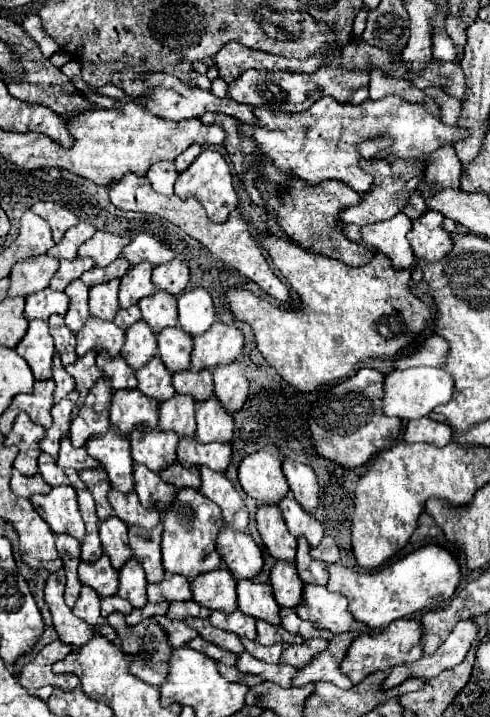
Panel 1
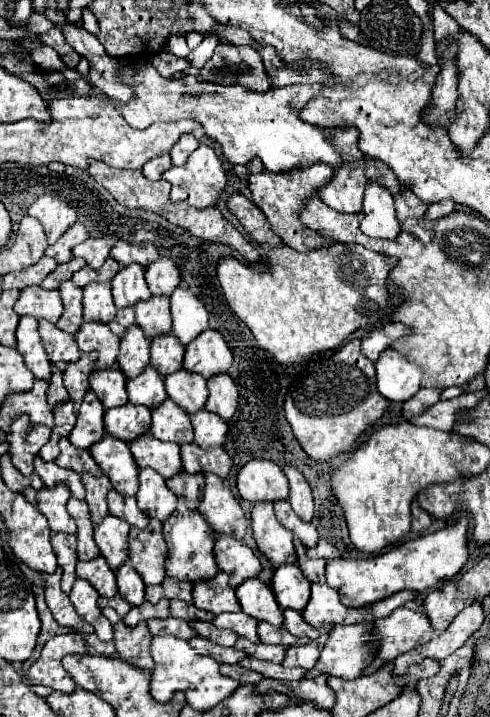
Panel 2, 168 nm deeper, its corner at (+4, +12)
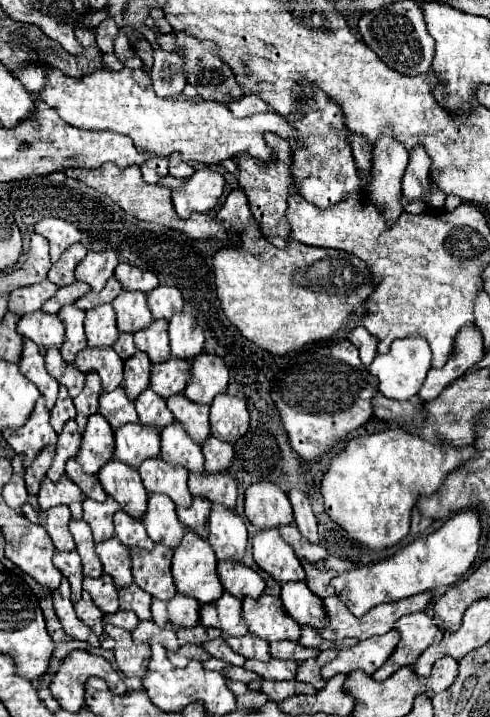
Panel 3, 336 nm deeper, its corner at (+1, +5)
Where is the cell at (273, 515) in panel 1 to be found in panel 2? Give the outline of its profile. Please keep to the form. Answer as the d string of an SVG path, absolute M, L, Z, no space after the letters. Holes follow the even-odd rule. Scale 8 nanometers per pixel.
M256 504L252 508L252 536L258 550L272 562L274 568L296 562L292 532L278 524L272 504Z

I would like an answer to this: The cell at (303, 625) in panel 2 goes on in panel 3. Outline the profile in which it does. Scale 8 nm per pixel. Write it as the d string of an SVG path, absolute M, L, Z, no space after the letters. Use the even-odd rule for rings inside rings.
M303 625L303 627L301 627L299 645L303 645L303 647L315 647L315 649L327 649L327 647L333 645L333 643L325 641L325 639L317 633L317 629L313 629L313 627L309 627L309 625Z

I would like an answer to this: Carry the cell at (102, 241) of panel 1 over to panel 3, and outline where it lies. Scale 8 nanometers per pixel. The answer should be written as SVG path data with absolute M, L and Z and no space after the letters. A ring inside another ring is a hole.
M101 251L101 253L87 253L87 257L77 265L75 279L85 281L91 285L93 291L101 291L107 279L113 275L119 259L115 251Z

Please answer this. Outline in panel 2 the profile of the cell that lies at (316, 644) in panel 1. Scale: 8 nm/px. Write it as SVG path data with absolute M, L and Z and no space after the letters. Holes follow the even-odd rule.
M322 634L320 638L312 640L312 642L306 644L306 646L290 646L290 648L286 650L286 658L284 658L282 666L286 666L286 668L300 666L300 668L312 670L314 664L316 664L316 660L318 660L318 656L320 656L320 652L322 652L322 648L324 648L324 644L326 644L326 638L328 638L328 636Z

